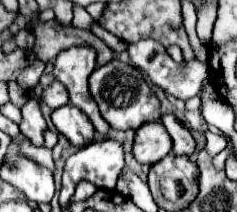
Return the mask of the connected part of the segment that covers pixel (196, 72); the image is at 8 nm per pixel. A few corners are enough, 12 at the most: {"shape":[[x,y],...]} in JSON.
{"shape":[[153,39],[129,45],[131,63],[183,101],[209,77],[203,63],[179,65]]}

